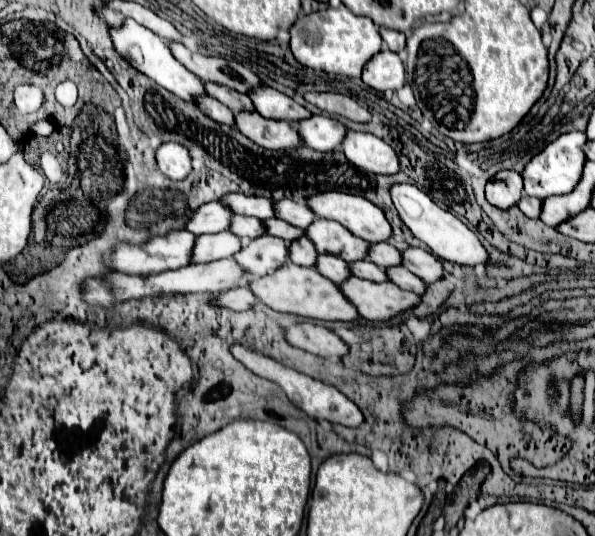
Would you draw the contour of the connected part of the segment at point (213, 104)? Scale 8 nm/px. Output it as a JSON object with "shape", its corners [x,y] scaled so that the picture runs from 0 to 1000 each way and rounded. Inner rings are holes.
{"shape":[[[329,179],[326,183],[326,194],[346,213],[346,216],[353,216],[356,224],[366,224],[366,228],[373,228],[373,231],[387,231],[387,235],[393,235],[393,213],[390,213],[390,205],[387,201],[380,201],[373,190],[366,190],[366,187],[360,187],[356,179]]]}

